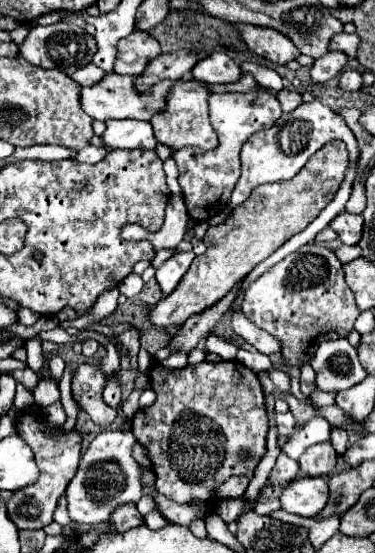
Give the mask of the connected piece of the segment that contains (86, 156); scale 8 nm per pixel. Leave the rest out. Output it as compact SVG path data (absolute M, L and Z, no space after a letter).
M89 146L89 148L83 148L81 152L77 152L75 160L77 162L87 162L87 164L97 164L99 160L103 160L103 156L107 154L105 148L95 148L95 146Z

